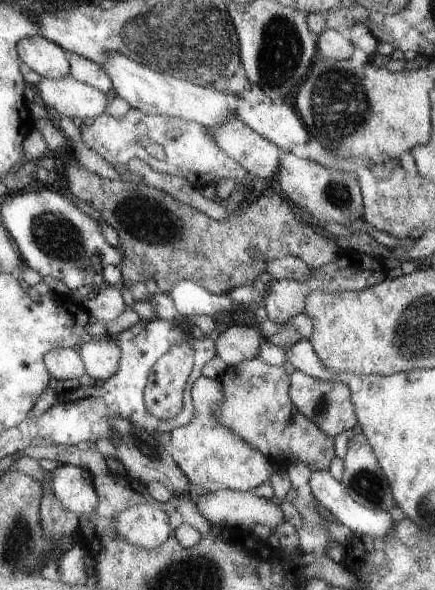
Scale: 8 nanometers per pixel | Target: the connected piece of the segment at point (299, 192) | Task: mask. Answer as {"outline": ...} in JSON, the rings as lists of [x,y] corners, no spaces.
{"outline":[[[291,152],[283,154],[275,174],[277,174],[277,186],[285,194],[287,202],[293,208],[305,210],[309,216],[317,218],[321,224],[335,222],[345,226],[347,222],[355,222],[357,218],[363,216],[363,198],[361,198],[361,188],[357,184],[355,174],[337,172],[329,166],[323,166],[323,164],[319,166],[311,160],[301,160]]]}

